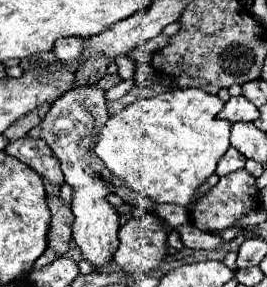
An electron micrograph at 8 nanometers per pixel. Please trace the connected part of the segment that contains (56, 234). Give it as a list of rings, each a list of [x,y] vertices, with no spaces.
[[[59,195],[47,197],[47,205],[51,211],[51,227],[47,233],[47,249],[45,253],[35,261],[35,269],[41,269],[49,263],[53,263],[57,257],[65,255],[71,241],[71,225],[73,225],[73,213],[63,203]]]

